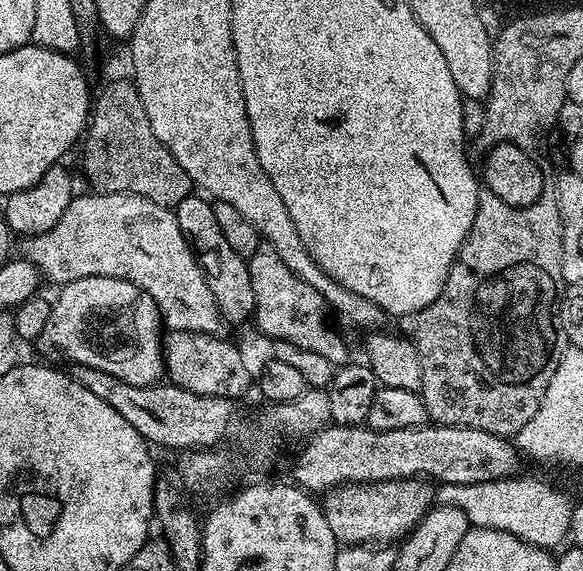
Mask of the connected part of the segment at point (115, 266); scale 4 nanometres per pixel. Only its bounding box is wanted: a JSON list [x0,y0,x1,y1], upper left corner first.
[23,192,222,334]

